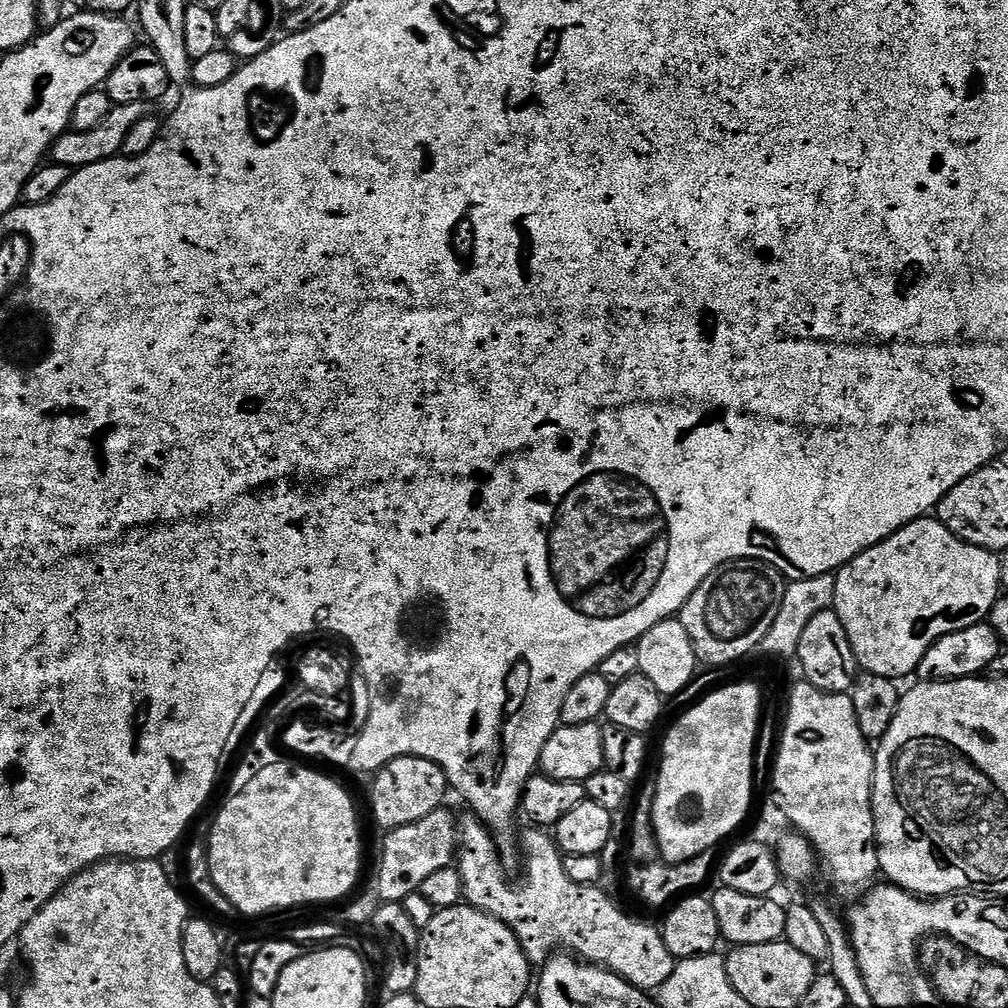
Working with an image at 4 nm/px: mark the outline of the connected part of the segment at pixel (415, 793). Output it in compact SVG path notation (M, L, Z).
M395 756L384 768L375 773L372 784L372 816L376 824L383 830L410 826L410 822L418 822L426 818L426 814L434 814L444 803L444 795L449 795L450 785L442 766L417 756Z

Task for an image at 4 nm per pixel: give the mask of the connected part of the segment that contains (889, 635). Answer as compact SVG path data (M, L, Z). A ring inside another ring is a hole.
M935 518L910 521L905 528L900 528L894 535L886 537L881 544L876 544L870 550L855 556L849 564L845 564L835 573L835 578L834 610L838 614L842 626L846 626L846 638L850 638L850 646L856 655L857 665L864 672L873 672L879 676L891 676L893 678L908 675L911 677L915 673L916 667L922 662L926 650L930 650L930 646L934 646L934 642L938 638L942 638L946 634L954 634L958 630L966 630L966 626L985 623L994 602L1002 594L999 555L988 552L985 548L970 546L970 542L962 542L954 534L950 534L950 530L946 530L946 526L942 526L942 522Z

